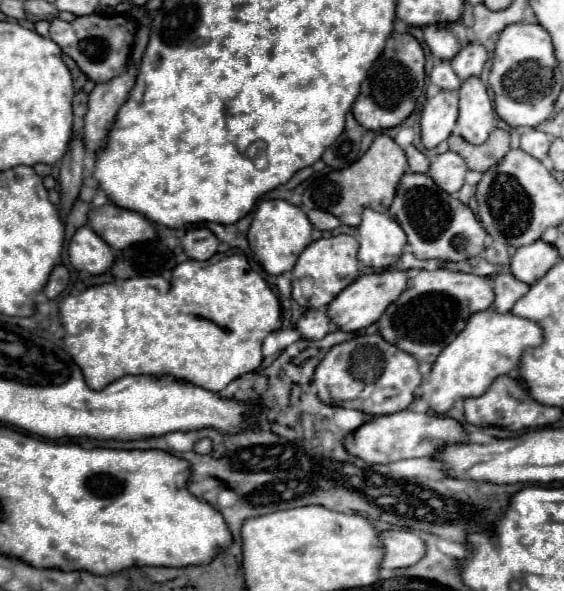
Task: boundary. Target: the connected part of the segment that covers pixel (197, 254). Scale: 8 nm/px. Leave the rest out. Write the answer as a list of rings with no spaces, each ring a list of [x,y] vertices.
[[[194,228],[188,230],[186,236],[182,238],[184,252],[192,260],[210,260],[218,252],[218,238],[206,230],[206,228]]]

